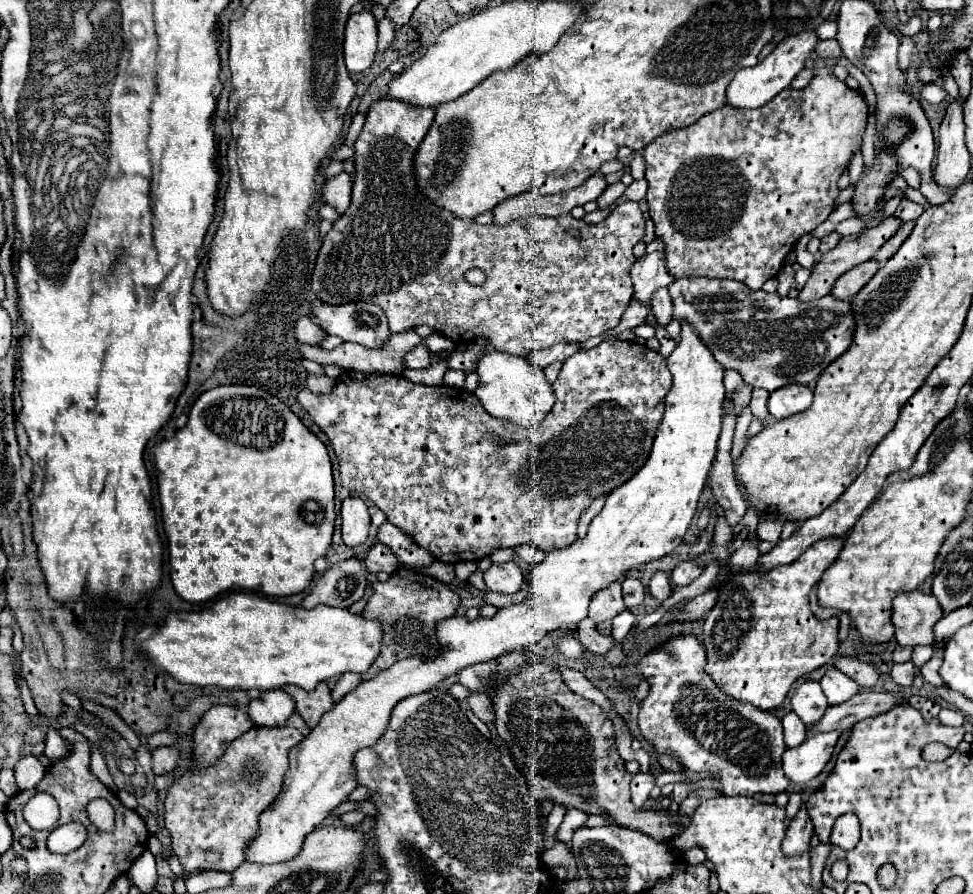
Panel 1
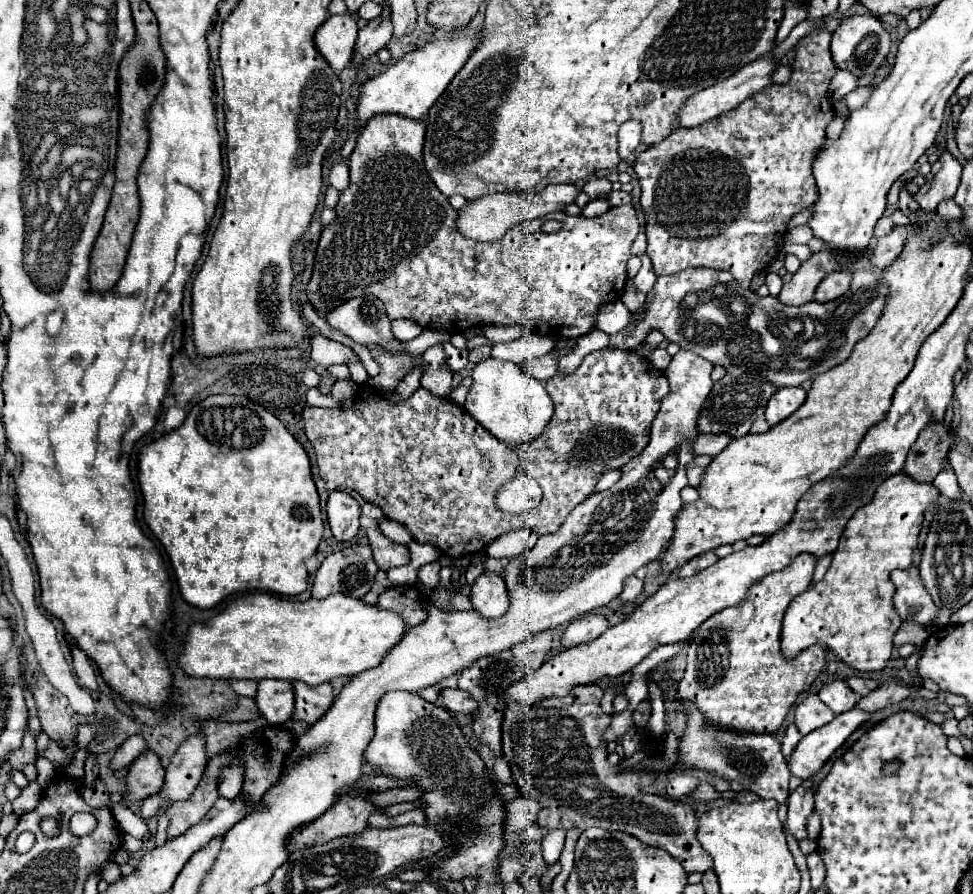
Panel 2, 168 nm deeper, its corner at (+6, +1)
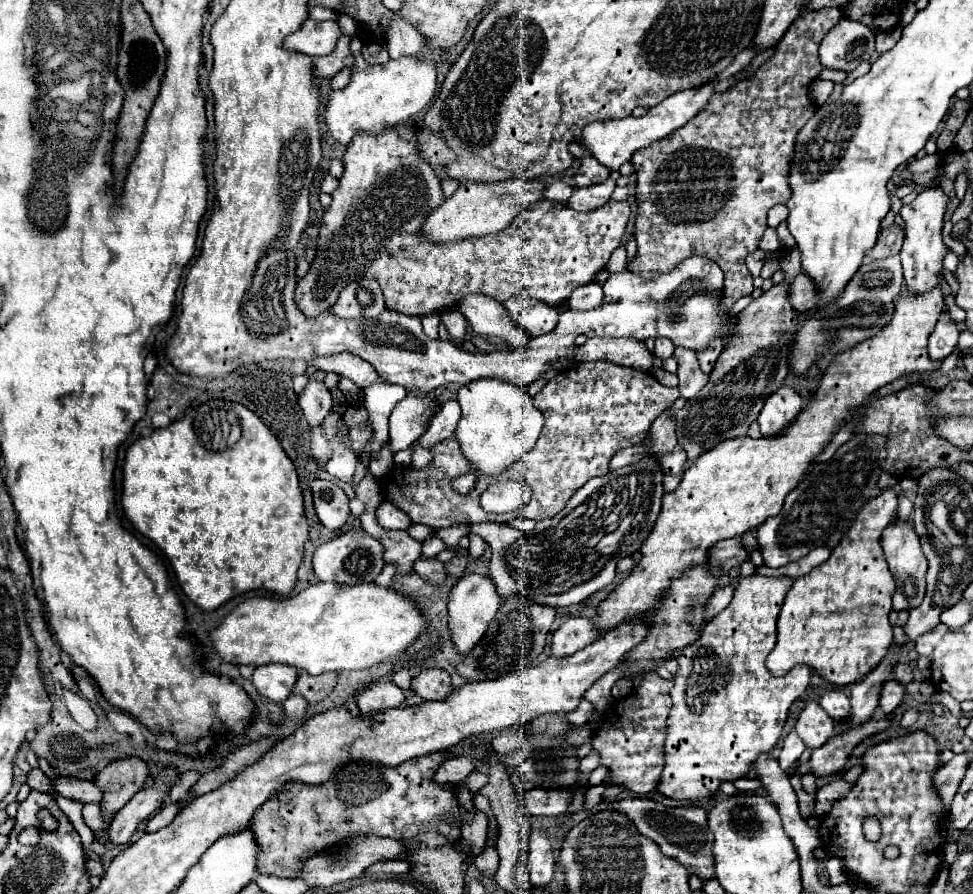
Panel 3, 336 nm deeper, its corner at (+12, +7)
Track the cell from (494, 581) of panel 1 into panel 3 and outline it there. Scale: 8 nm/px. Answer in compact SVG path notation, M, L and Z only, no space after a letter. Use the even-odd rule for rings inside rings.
M467 574L463 576L451 590L449 594L449 630L451 630L451 640L455 642L459 654L469 652L479 640L481 636L487 632L489 622L495 618L499 606L501 606L501 598L497 596L495 584L489 576L481 576L481 574Z

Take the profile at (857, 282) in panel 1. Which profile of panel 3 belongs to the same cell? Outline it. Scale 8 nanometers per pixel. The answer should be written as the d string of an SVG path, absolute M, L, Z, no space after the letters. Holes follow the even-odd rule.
M805 272L795 276L795 280L791 282L791 304L799 314L817 306L817 284L813 284L813 280L805 276Z

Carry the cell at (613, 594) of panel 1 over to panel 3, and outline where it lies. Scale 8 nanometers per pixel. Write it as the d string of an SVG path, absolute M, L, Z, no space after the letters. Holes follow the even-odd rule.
M567 618L555 632L553 632L553 656L569 656L587 644L591 644L599 636L599 630L591 618Z

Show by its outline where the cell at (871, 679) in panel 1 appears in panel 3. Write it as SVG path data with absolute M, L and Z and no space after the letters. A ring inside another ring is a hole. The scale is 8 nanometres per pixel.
M887 680L887 682L881 686L879 708L881 708L885 714L891 714L891 712L901 704L903 694L905 694L905 686L897 684L895 680Z

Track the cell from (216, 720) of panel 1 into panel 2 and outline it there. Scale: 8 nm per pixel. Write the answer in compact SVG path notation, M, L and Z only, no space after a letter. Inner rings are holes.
M191 736L187 742L179 746L175 756L167 764L163 788L155 796L149 796L141 802L139 816L143 820L149 820L157 814L157 810L165 808L167 802L187 800L197 788L205 764L207 764L205 740L201 736Z

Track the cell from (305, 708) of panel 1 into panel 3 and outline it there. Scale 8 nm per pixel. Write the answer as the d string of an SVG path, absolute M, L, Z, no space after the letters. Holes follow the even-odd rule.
M299 672L293 692L303 696L309 708L317 708L317 704L323 702L323 698L333 690L335 680L337 680L337 672L325 672L319 676L309 676L307 672Z

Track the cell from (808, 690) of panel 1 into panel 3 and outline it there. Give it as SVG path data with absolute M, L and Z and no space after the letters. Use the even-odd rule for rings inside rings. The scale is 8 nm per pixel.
M809 700L795 722L795 732L805 746L819 748L833 736L833 720L829 720L827 712L815 700Z

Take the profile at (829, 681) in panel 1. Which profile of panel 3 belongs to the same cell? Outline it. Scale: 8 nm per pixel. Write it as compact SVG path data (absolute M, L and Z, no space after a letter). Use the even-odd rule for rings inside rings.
M827 690L821 698L819 698L819 704L821 708L835 720L835 722L841 722L843 718L849 716L849 696L841 690Z

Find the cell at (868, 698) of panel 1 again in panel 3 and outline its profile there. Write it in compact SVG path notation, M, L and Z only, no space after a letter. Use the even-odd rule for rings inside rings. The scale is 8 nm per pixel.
M897 664L897 666L893 668L893 678L895 678L899 684L907 686L907 684L913 680L913 668L911 668L909 664Z

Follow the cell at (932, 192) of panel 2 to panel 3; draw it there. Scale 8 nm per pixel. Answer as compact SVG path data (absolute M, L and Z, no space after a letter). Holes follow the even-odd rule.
M927 186L923 188L911 204L901 206L901 216L905 222L905 244L901 250L901 266L905 284L911 292L927 292L939 282L939 274L943 270L943 256L945 256L945 242L941 238L941 228L945 222L945 210L951 196L941 186Z

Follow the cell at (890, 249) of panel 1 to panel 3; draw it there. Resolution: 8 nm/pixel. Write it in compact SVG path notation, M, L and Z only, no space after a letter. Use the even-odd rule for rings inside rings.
M893 224L891 228L883 228L879 232L877 244L865 254L865 260L871 262L871 260L877 260L877 258L889 258L889 256L899 254L901 246L903 246L903 238L905 238L905 232L903 232L901 226Z

